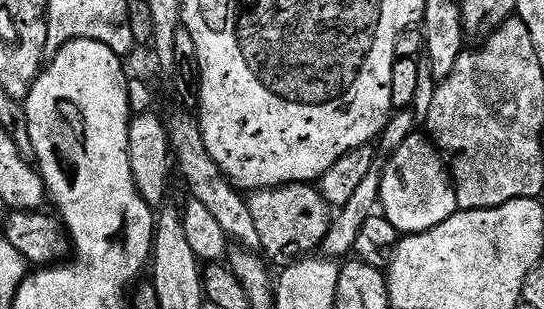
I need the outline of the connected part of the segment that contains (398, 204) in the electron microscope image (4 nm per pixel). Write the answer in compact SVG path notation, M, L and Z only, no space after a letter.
M423 134L412 135L383 164L382 189L380 190L380 206L384 218L394 225L401 236L421 235L424 231L434 229L442 225L450 216L455 215L458 210L458 197L456 196L456 184L452 182L450 168L443 155L436 150L436 144Z

